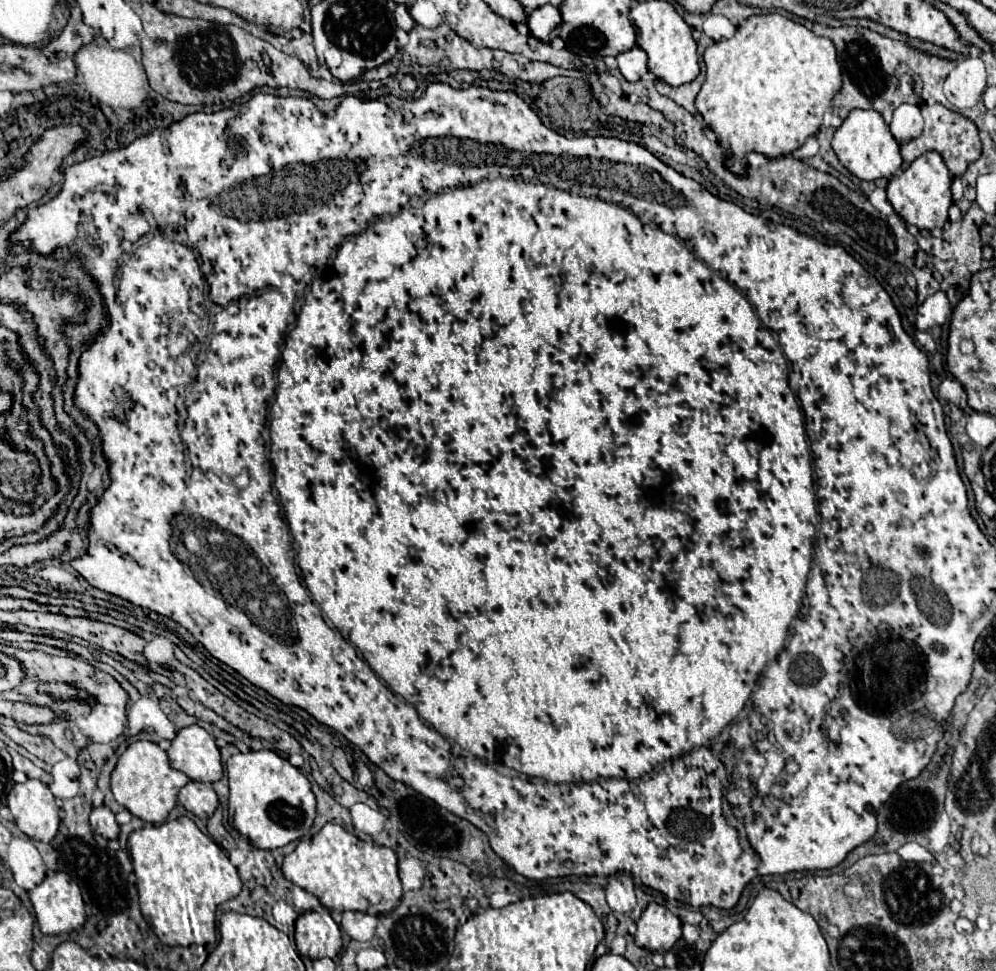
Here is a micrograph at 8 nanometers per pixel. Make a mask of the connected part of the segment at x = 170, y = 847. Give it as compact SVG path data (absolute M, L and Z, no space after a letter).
M179 817L161 825L151 825L133 831L129 835L129 853L137 875L141 913L147 919L147 923L151 923L155 935L165 945L181 945L181 947L203 945L207 951L213 949L217 941L217 933L215 933L217 905L237 897L243 887L237 867L229 861L227 853L211 837L203 835L189 817Z

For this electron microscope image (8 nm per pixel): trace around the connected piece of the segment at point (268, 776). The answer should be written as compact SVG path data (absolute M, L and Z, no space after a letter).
M249 751L249 753L237 753L227 759L227 775L229 775L229 809L233 811L233 825L235 829L249 837L253 847L257 849L279 849L287 843L301 839L309 833L313 821L315 821L315 795L311 791L309 779L293 767L287 759L279 757L273 751Z

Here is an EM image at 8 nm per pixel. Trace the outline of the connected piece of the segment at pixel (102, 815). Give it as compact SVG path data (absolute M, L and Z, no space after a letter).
M97 807L91 811L91 829L105 839L117 839L119 837L119 823L115 821L115 815L109 807Z

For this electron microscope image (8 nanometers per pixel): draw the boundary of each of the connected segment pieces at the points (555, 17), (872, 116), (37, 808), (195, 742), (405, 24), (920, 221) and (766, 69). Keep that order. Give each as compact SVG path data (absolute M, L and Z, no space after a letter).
M553 5L537 7L537 9L529 15L527 25L529 25L531 35L535 35L537 39L551 41L551 39L555 39L555 37L559 35L561 13L559 13L559 9L553 7Z
M855 109L847 115L843 125L835 131L831 141L839 161L859 179L875 181L879 177L891 177L901 169L901 153L899 143L889 131L889 125L883 121L883 117L875 109Z
M29 779L27 783L17 783L13 785L13 789L9 791L7 795L7 805L11 801L11 815L15 817L15 823L17 827L29 835L33 841L43 841L43 843L49 843L57 831L59 831L59 807L55 803L55 797L53 793L49 791L49 787L37 779Z
M199 725L179 729L167 755L171 767L183 771L193 781L215 783L223 777L223 765L215 737Z
M397 5L395 9L395 23L403 29L403 31L411 31L415 27L415 21L409 15L409 9L405 5Z
M927 151L921 157L917 157L901 175L889 179L887 199L905 223L911 223L919 229L941 229L947 221L947 209L953 203L951 181L953 177L943 157L937 151Z
M777 11L751 15L731 39L709 45L703 53L703 59L707 65L707 75L695 99L695 107L719 141L731 145L727 167L731 167L731 171L737 175L745 171L743 157L751 151L759 151L773 159L799 149L809 135L819 131L825 111L831 109L835 93L843 87L841 65L837 61L837 49L833 41L815 35L803 23L797 23Z

